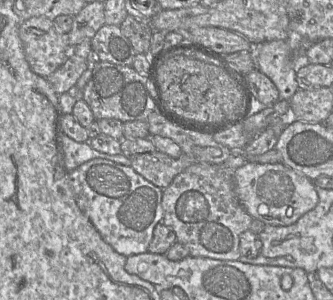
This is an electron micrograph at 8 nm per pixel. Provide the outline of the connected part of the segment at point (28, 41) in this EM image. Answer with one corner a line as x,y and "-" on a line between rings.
32,17
21,22
19,38
30,69
44,78
58,69
71,52
67,35
60,33
54,21
47,17

